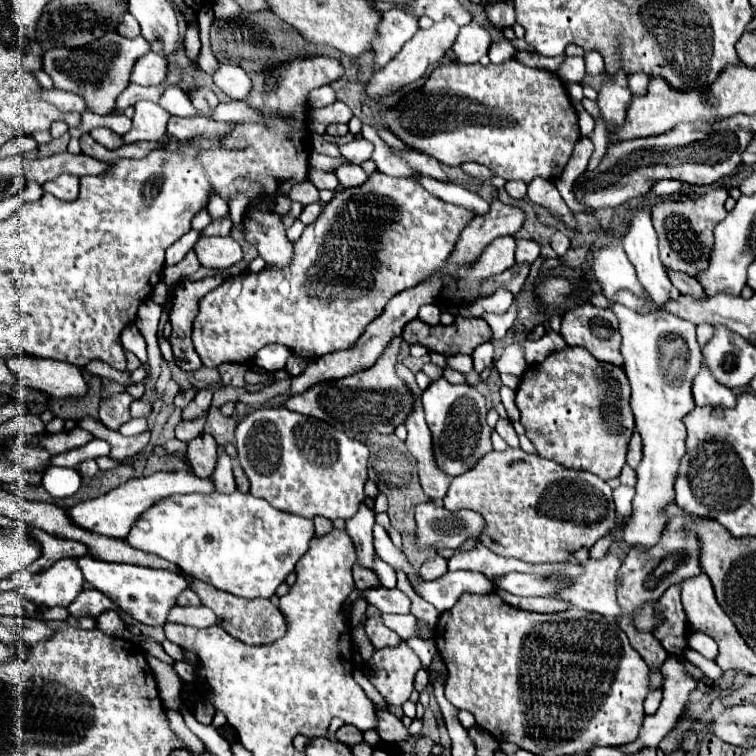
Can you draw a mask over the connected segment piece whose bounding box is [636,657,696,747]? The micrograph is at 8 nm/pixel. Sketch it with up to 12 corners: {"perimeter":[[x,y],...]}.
{"perimeter":[[676,657],[664,661],[664,699],[636,739],[658,747],[684,713],[696,681]]}

